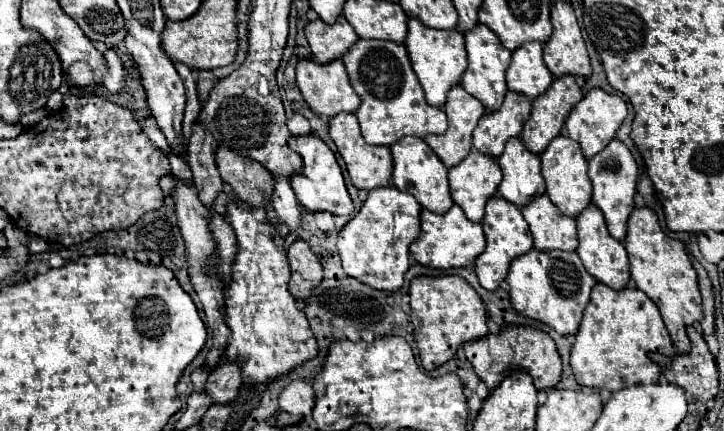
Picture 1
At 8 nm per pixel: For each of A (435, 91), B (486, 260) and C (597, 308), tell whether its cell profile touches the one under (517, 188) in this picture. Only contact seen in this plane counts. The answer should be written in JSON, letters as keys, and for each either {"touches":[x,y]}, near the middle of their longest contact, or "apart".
{"A":"apart","B":{"touches":[509,201]},"C":"apart"}

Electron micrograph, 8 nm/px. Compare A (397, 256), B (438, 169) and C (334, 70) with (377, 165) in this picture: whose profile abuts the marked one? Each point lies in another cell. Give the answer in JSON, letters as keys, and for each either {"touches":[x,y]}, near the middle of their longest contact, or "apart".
{"A":{"touches":[380,186]},"B":{"touches":[392,165]},"C":{"touches":[342,112]}}

